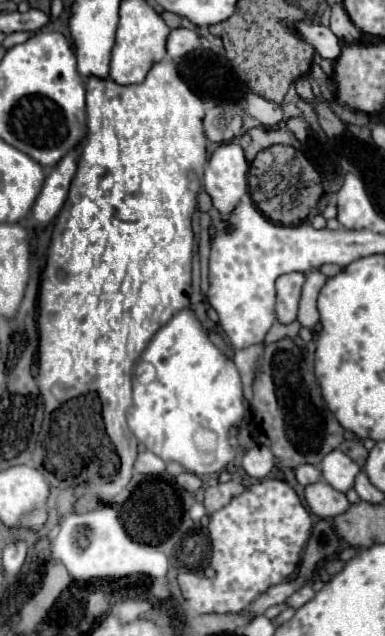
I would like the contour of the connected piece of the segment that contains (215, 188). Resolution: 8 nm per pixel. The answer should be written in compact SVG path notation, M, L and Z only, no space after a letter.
M237 142L221 144L209 158L203 186L223 222L247 194L247 172L249 164Z

